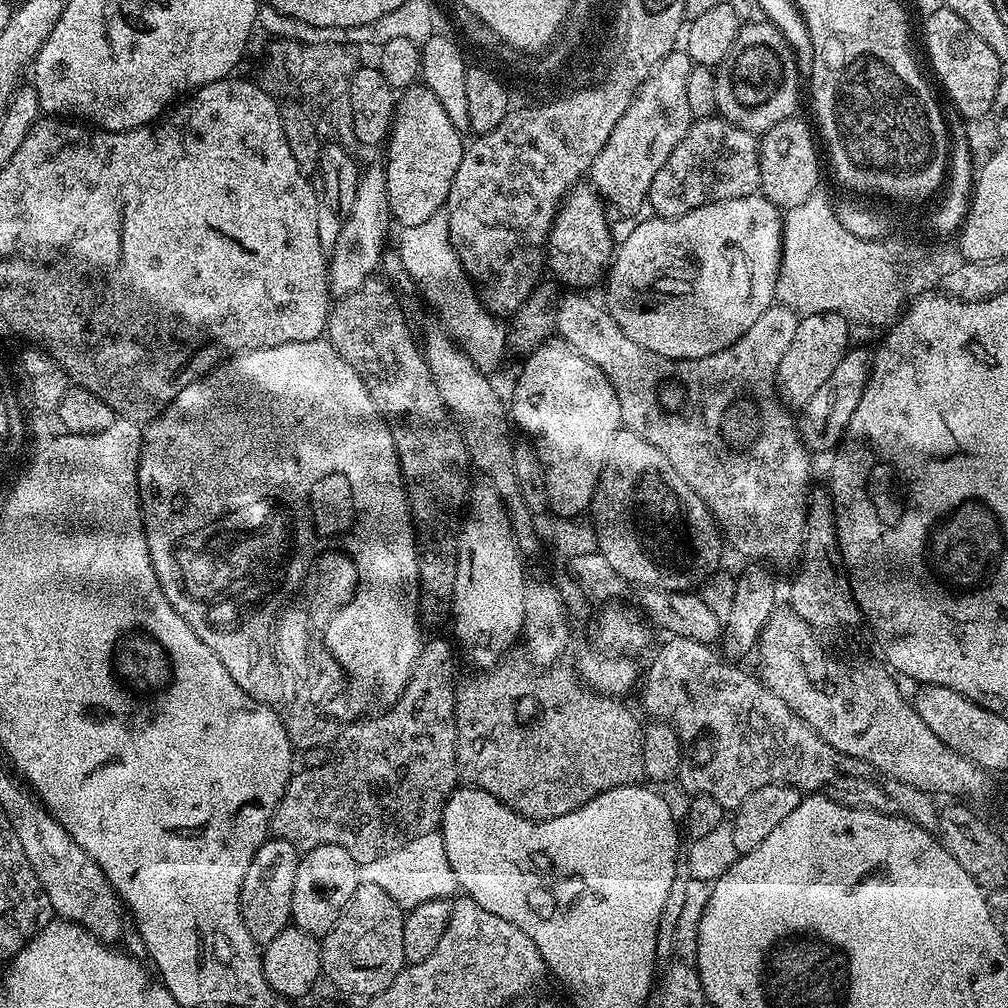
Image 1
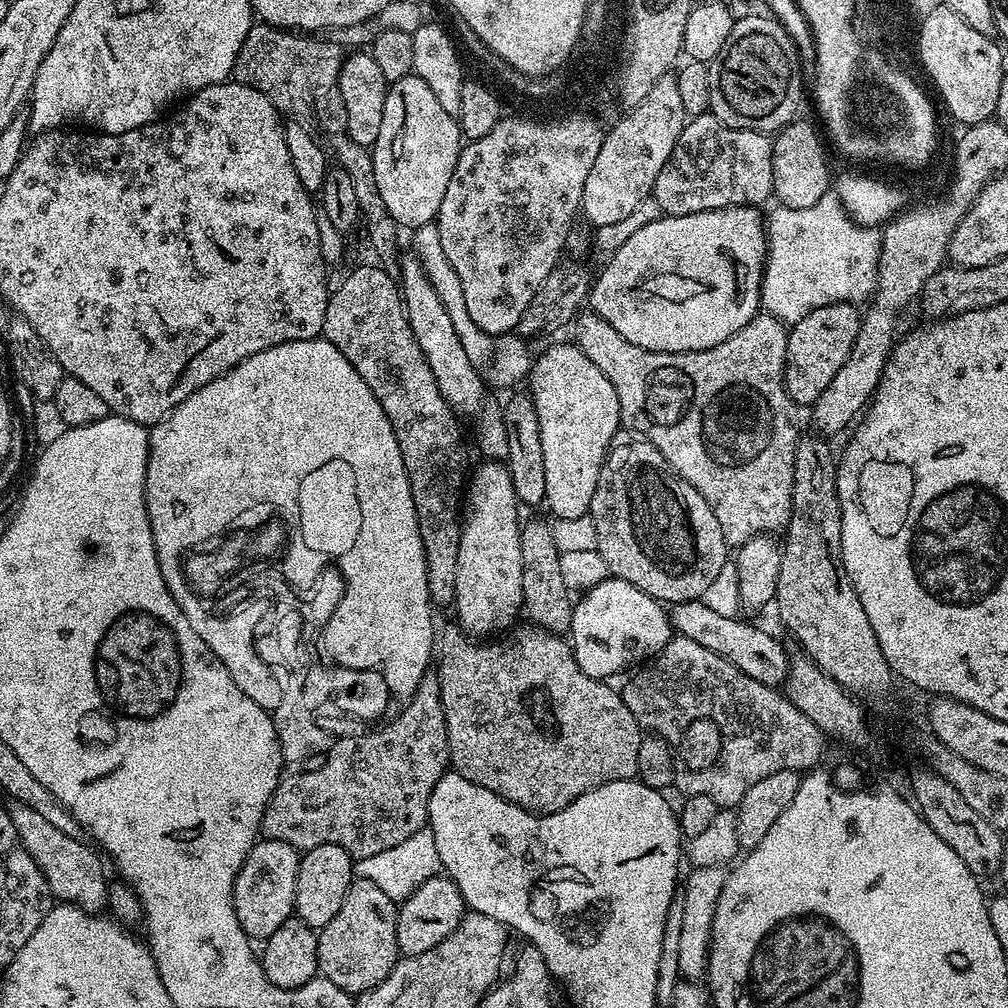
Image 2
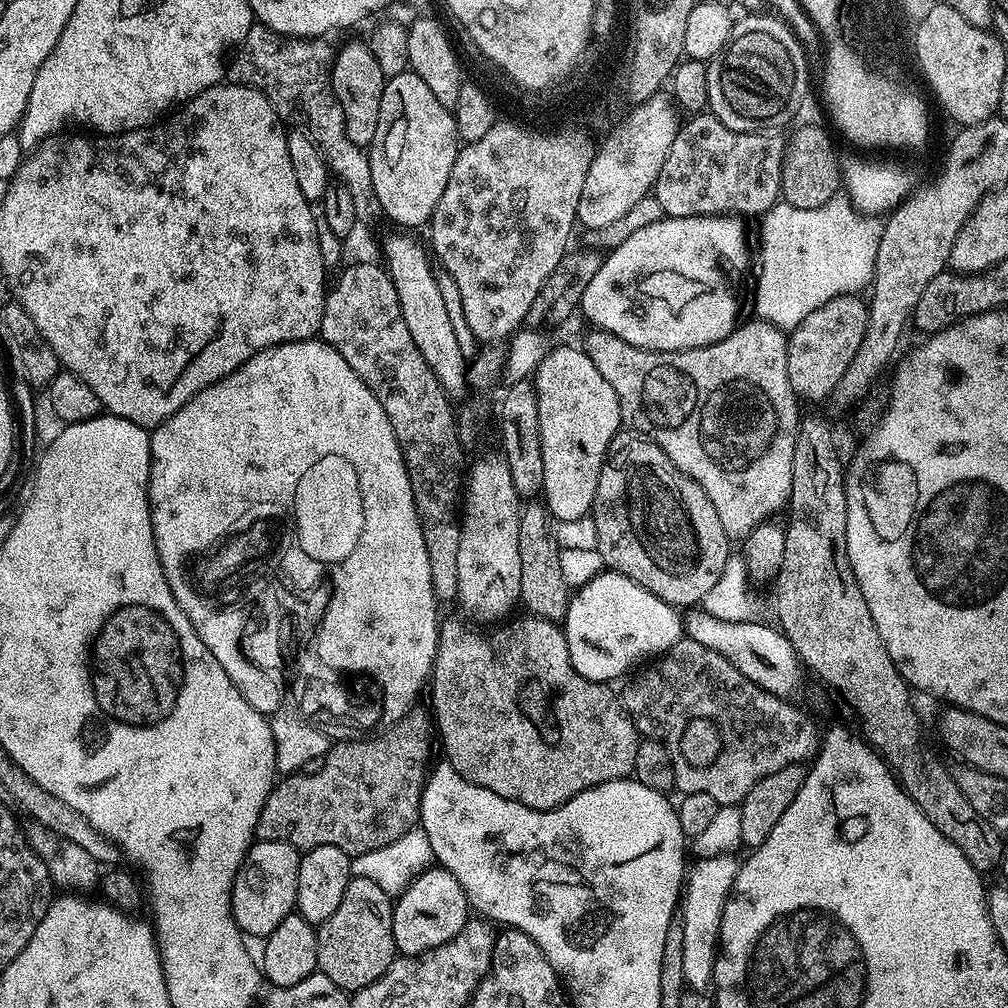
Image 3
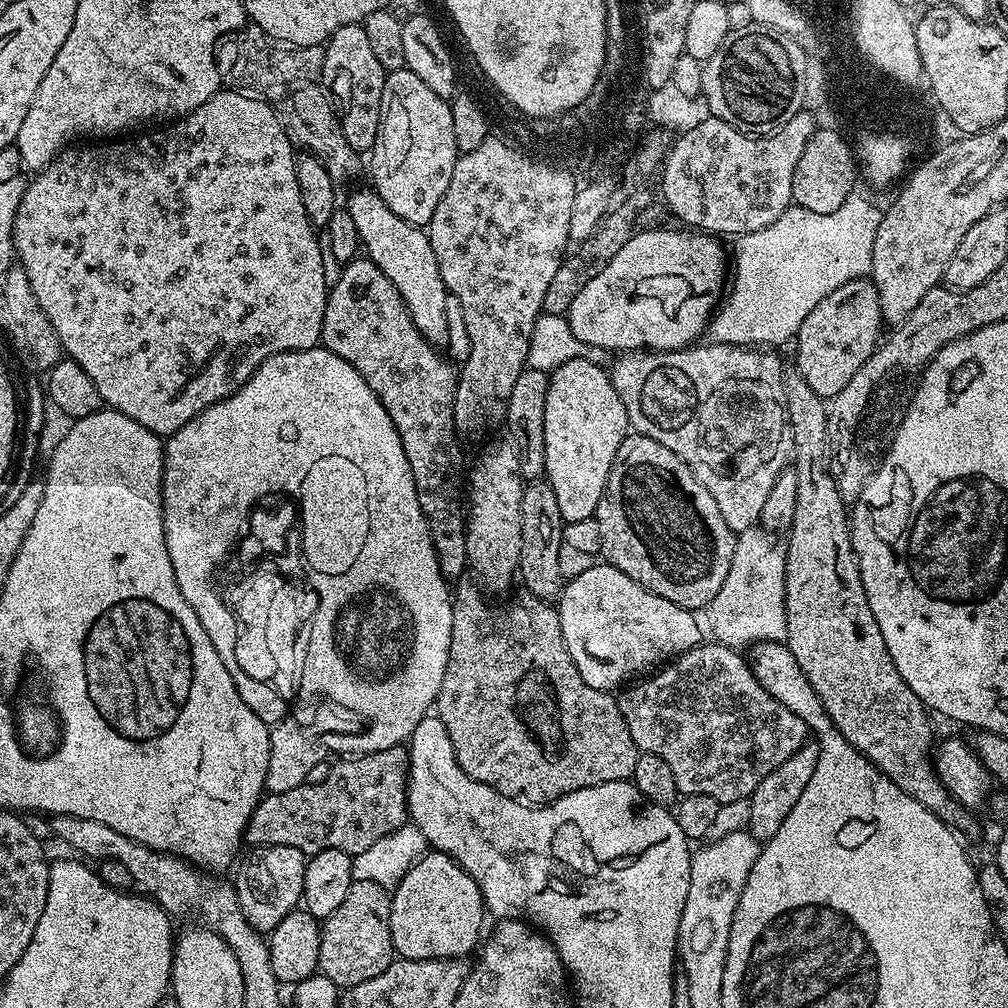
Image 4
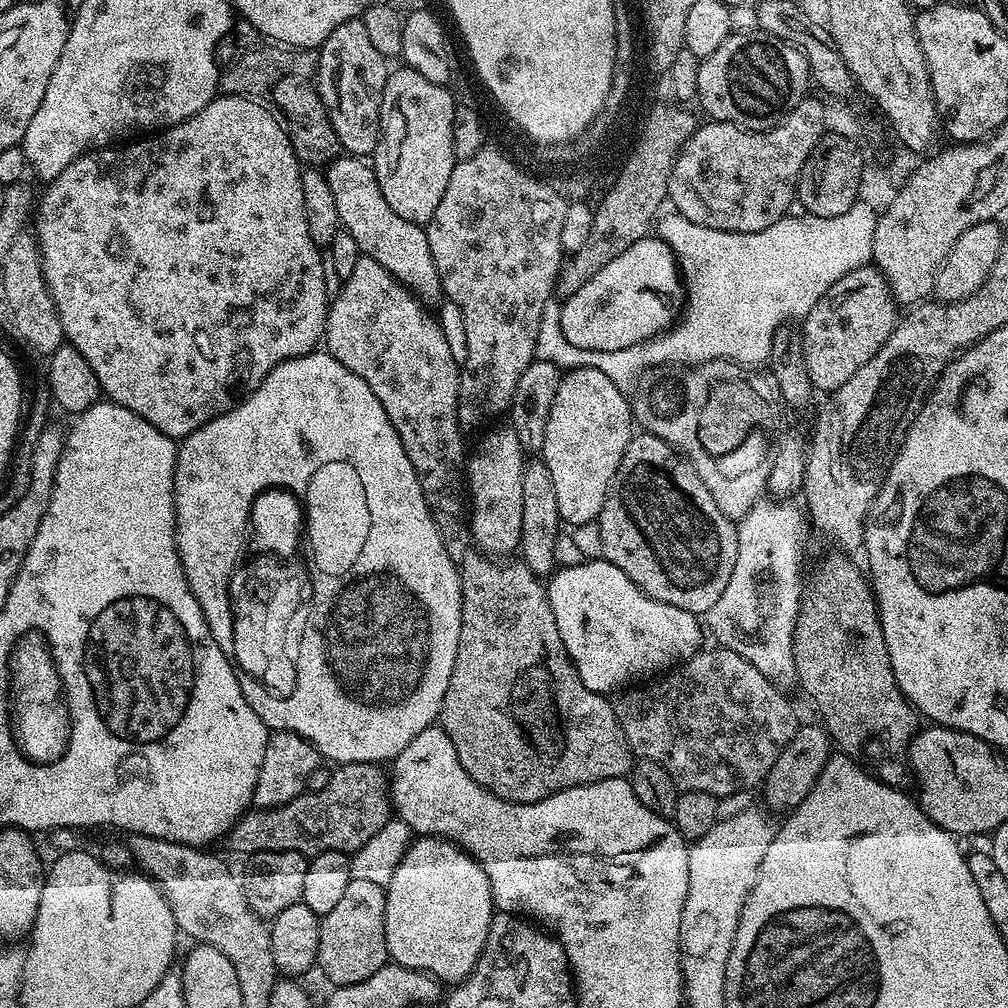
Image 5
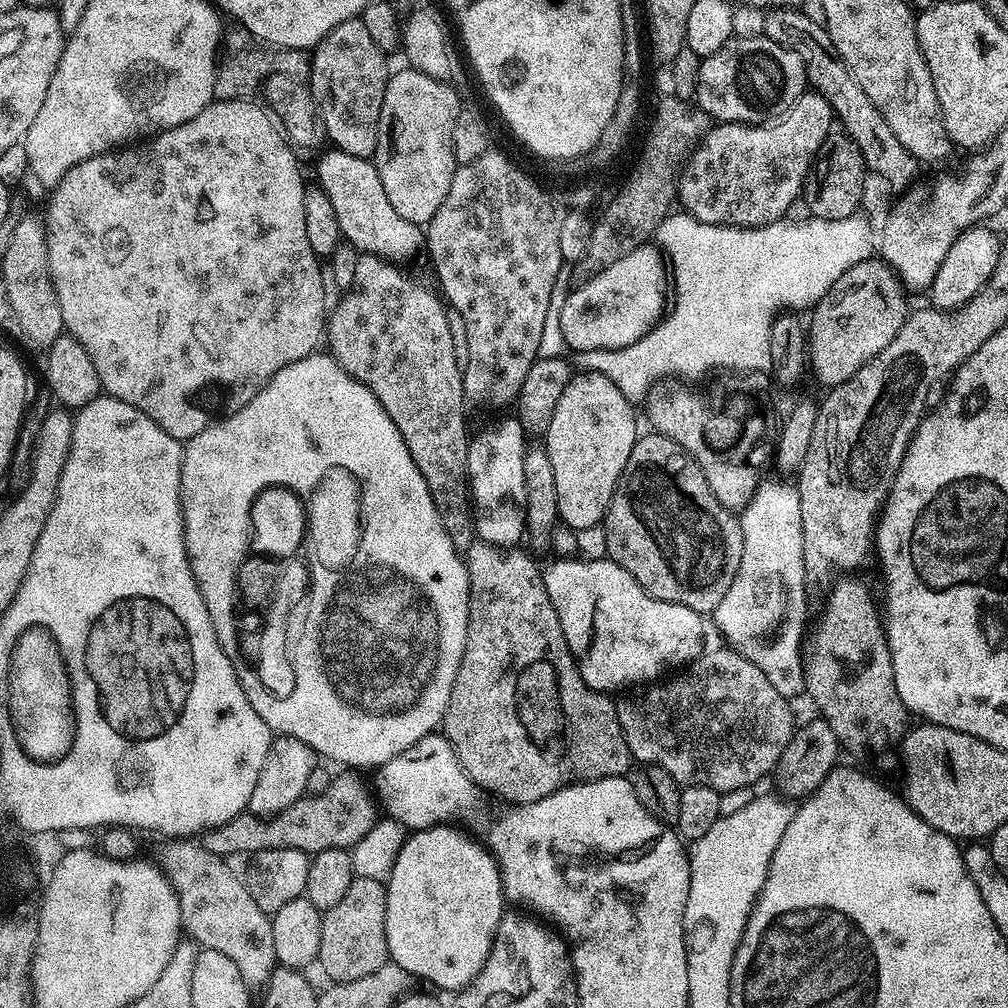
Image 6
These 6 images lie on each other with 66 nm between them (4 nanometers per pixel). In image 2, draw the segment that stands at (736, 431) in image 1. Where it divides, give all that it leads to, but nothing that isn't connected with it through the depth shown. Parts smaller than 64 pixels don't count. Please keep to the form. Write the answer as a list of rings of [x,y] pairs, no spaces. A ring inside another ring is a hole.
[[[584,310],[575,317],[574,329],[576,328],[576,337],[574,343],[576,347],[582,350],[582,354],[586,354],[586,358],[590,358],[590,362],[594,362],[594,366],[598,366],[598,370],[602,370],[602,374],[606,378],[610,378],[610,386],[614,386],[614,394],[618,394],[618,406],[620,407],[620,422],[625,429],[637,432],[639,436],[649,440],[650,443],[658,450],[658,454],[662,454],[662,458],[666,458],[668,463],[675,472],[682,477],[690,486],[694,486],[694,490],[698,490],[698,494],[702,494],[702,498],[706,498],[706,502],[710,506],[710,510],[714,510],[714,518],[718,518],[718,526],[722,526],[722,534],[726,538],[729,546],[739,546],[745,544],[750,538],[762,536],[765,534],[776,534],[787,529],[788,523],[792,518],[792,491],[794,490],[794,458],[796,457],[796,442],[798,433],[796,433],[796,424],[792,421],[792,411],[794,405],[792,399],[788,397],[788,391],[784,385],[784,363],[786,362],[786,346],[788,345],[789,325],[776,316],[769,314],[757,314],[750,322],[746,322],[746,326],[742,326],[742,330],[735,332],[730,338],[726,338],[726,342],[722,342],[718,346],[714,346],[710,350],[694,350],[693,352],[648,352],[642,346],[634,346],[634,342],[626,342],[626,338],[622,338],[622,334],[618,334],[618,330],[614,330],[614,326],[610,326],[608,322],[602,319],[597,312]],[[732,382],[750,382],[752,386],[760,388],[766,398],[770,400],[770,406],[774,410],[774,434],[770,438],[770,444],[766,446],[766,450],[754,454],[752,458],[738,458],[738,448],[732,448],[732,444],[728,446],[730,440],[728,432],[720,432],[718,422],[722,422],[716,414],[710,418],[710,414],[702,414],[706,408],[710,408],[710,398],[722,390],[724,386],[732,384]]]

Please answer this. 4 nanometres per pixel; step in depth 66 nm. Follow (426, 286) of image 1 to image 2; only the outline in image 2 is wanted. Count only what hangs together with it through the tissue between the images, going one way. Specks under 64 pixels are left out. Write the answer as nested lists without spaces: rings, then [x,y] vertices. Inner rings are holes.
[[[435,223],[423,224],[422,227],[415,229],[414,236],[416,236],[416,248],[414,248],[414,254],[420,260],[420,264],[424,267],[424,272],[430,278],[430,282],[434,286],[434,290],[438,290],[438,298],[442,298],[442,302],[444,303],[444,305],[446,306],[446,310],[450,314],[450,319],[454,322],[454,328],[458,330],[458,339],[462,341],[462,347],[466,349],[466,358],[470,358],[470,362],[473,364],[473,366],[475,366],[475,368],[479,370],[481,373],[486,374],[487,383],[491,385],[491,387],[493,384],[493,386],[496,388],[509,387],[508,389],[511,389],[513,386],[516,386],[511,386],[511,384],[518,383],[520,379],[521,383],[521,381],[523,381],[525,377],[527,377],[529,373],[531,373],[532,366],[534,363],[534,352],[531,352],[531,350],[528,349],[529,341],[519,334],[505,334],[502,336],[495,337],[494,340],[494,338],[492,337],[492,335],[490,335],[489,332],[483,332],[482,329],[480,329],[478,326],[474,326],[474,322],[470,318],[470,310],[466,310],[466,298],[462,298],[462,282],[458,282],[458,274],[454,274],[454,266],[450,266],[450,262],[446,262],[446,254],[442,254],[442,242],[438,242],[438,230],[436,229]]]

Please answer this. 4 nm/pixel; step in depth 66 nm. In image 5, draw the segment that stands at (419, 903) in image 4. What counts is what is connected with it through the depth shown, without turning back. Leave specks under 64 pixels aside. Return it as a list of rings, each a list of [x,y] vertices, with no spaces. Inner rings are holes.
[[[420,836],[413,839],[402,858],[402,862],[394,870],[394,878],[390,878],[390,882],[386,885],[386,946],[388,947],[391,963],[401,964],[404,968],[413,968],[419,972],[426,972],[428,975],[436,977],[437,980],[445,985],[455,986],[461,980],[465,980],[465,978],[472,975],[474,966],[479,962],[482,953],[484,953],[486,938],[492,925],[493,915],[492,883],[484,867],[471,854],[465,852],[460,845],[439,836]]]

